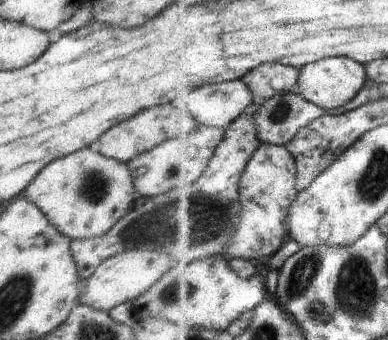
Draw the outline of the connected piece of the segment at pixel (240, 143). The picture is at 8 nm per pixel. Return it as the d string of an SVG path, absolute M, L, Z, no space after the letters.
M261 102L256 103L231 124L205 174L194 185L175 187L151 198L136 196L126 215L108 233L92 239L71 240L70 251L79 277L87 280L100 263L123 251L153 247L157 252L167 253L174 265L224 256L230 239L243 222L240 215L243 213L240 205L243 175L263 143L256 121L261 107Z

